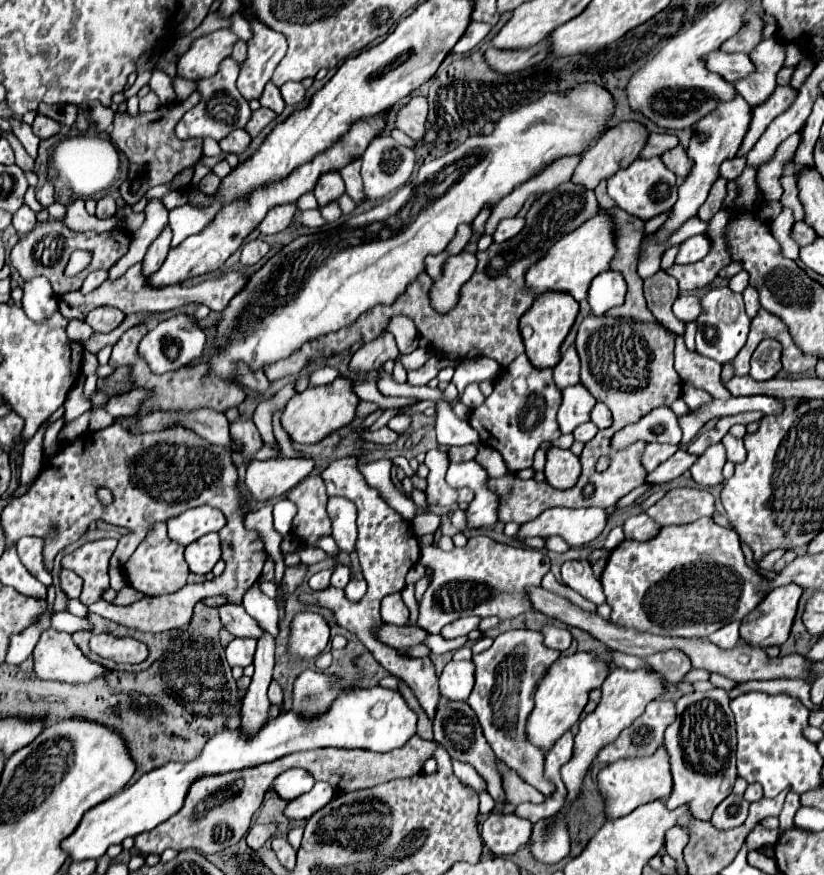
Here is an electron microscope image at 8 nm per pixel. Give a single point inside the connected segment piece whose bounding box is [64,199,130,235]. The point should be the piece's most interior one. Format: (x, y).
(76, 218)

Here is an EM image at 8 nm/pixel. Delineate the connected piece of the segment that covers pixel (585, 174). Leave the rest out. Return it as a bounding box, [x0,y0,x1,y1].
[572,121,648,189]

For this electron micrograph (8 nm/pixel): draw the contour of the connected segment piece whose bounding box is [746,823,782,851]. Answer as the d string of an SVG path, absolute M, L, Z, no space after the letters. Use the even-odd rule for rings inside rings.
M758 823L746 838L748 850L756 850L765 844L776 844L781 833L780 829L766 829Z

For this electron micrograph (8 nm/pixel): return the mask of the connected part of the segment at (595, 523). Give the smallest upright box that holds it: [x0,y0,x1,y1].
[518,507,606,547]

